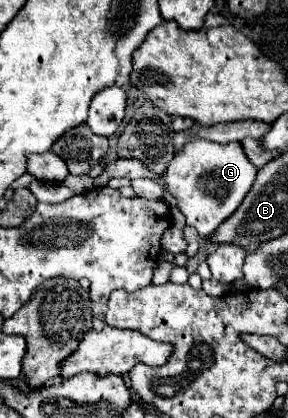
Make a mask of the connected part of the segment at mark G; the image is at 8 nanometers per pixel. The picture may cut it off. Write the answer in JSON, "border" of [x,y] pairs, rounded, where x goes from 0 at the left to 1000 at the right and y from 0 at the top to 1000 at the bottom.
{"border":[[[670,333],[649,342],[649,352],[608,361],[608,376],[573,409],[573,447],[608,471],[649,538],[677,543],[698,567],[719,567],[837,490],[885,433],[885,419],[892,404],[844,366],[837,342],[760,347]]]}

